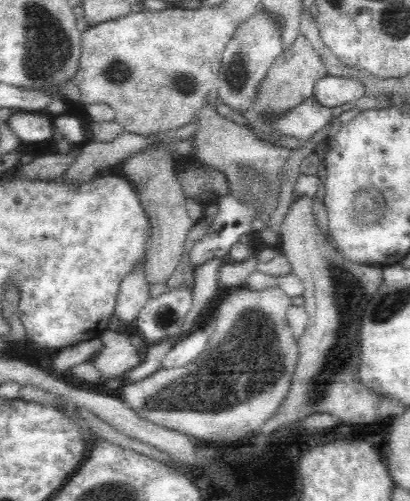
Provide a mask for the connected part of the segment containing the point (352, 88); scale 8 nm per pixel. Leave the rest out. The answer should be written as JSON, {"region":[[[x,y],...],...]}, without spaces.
{"region":[[[332,75],[317,80],[313,92],[316,101],[329,109],[352,103],[365,94],[364,85],[360,81]]]}

